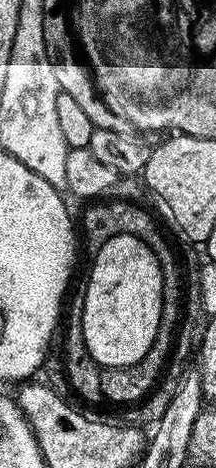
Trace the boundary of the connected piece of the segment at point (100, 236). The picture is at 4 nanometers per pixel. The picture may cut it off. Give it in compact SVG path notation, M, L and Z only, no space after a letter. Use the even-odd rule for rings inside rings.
M105 198L100 202L93 202L88 205L89 208L85 212L85 217L79 220L79 228L85 231L85 240L90 244L90 249L96 250L103 246L103 242L107 242L107 238L115 238L119 234L131 234L135 238L139 238L143 242L147 242L147 246L151 246L151 250L157 255L157 261L161 267L161 277L163 278L163 298L161 299L161 321L159 322L159 330L155 342L151 346L151 350L147 350L147 354L139 362L135 362L131 366L123 366L122 368L107 368L102 371L103 378L103 394L108 403L121 404L120 406L132 406L140 404L154 388L157 387L163 373L166 371L167 365L170 363L169 351L173 348L173 331L177 328L177 319L180 321L183 316L183 268L177 265L177 256L173 253L171 245L165 241L163 233L157 229L157 224L153 221L153 216L145 208L140 208L137 204L132 204L129 200L109 200L113 198Z

